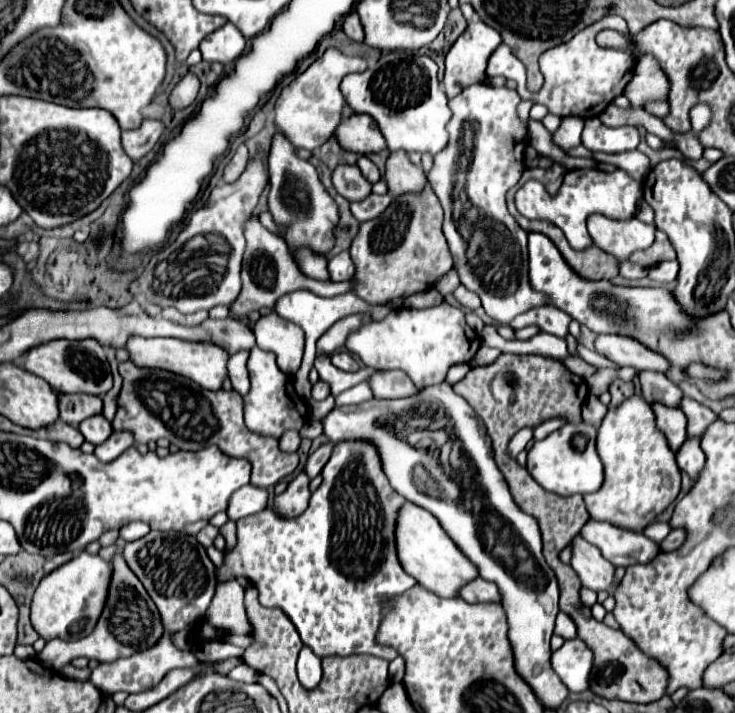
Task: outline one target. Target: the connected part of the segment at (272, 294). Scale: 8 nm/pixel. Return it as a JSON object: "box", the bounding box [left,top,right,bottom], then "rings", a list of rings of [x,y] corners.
{"box":[229,216,353,318],"rings":[[[249,216],[243,224],[243,232],[245,232],[245,254],[243,254],[243,266],[241,266],[241,282],[243,282],[243,290],[237,296],[237,300],[229,306],[229,314],[239,318],[241,316],[241,308],[247,308],[247,304],[265,304],[269,308],[275,306],[275,300],[281,294],[287,292],[295,292],[299,288],[311,288],[311,292],[315,292],[317,296],[341,296],[353,290],[353,282],[319,282],[313,280],[309,276],[305,276],[303,272],[299,272],[297,262],[291,254],[291,250],[287,248],[285,240],[279,238],[277,234],[269,232],[257,216]]]}

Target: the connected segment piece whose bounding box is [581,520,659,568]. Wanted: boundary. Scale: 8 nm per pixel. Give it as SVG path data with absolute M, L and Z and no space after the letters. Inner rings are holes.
M589 520L583 530L583 538L595 544L603 558L609 560L615 568L625 564L645 564L651 562L659 550L653 540L649 540L641 532L631 532L609 522Z

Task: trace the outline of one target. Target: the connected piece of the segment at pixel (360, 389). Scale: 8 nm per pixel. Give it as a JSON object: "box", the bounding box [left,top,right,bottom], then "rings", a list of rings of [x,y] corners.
{"box":[335,382,373,406],"rings":[[[361,382],[345,392],[341,392],[339,396],[335,396],[335,406],[347,406],[347,404],[361,404],[365,400],[369,400],[373,394],[369,392],[367,382]]]}

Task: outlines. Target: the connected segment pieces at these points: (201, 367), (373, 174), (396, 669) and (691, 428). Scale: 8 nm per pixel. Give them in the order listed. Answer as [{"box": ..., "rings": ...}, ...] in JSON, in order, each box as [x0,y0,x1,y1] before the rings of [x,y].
[{"box":[127,336,229,390],"rings":[[[131,336],[127,340],[127,352],[129,358],[135,366],[139,368],[159,368],[159,370],[169,370],[173,374],[179,374],[183,378],[189,378],[197,382],[201,388],[207,390],[217,390],[221,388],[223,380],[227,378],[227,360],[229,356],[225,350],[213,344],[197,344],[197,342],[185,342],[177,338],[141,338],[141,336]]]},{"box":[357,156,381,184],"rings":[[[363,156],[363,158],[359,158],[359,162],[357,162],[357,166],[361,168],[361,174],[371,182],[371,184],[375,184],[379,178],[381,178],[381,172],[379,172],[379,168],[367,158],[367,156]]]},{"box":[389,656,405,682],"rings":[[[401,656],[389,663],[389,676],[393,682],[401,682],[405,674],[405,662]]]},{"box":[679,396,717,438],"rings":[[[687,396],[681,398],[679,408],[687,416],[687,434],[689,436],[701,438],[701,434],[705,432],[705,428],[709,426],[709,422],[713,422],[717,418],[717,414],[713,410],[709,410],[707,406],[703,406],[703,404],[687,398]]]}]

